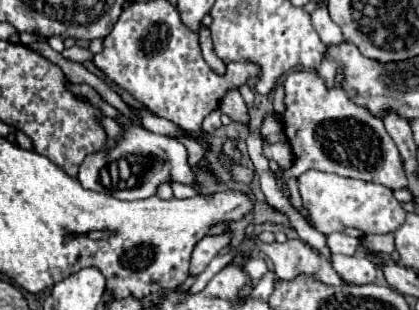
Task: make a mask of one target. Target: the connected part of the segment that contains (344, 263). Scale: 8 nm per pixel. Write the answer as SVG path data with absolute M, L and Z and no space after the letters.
M333 255L333 269L349 283L355 285L367 285L375 281L375 263L365 259L363 255L353 255L353 257L345 257L345 255Z

